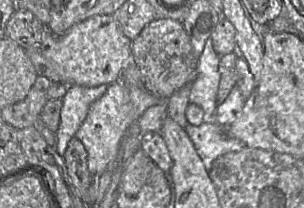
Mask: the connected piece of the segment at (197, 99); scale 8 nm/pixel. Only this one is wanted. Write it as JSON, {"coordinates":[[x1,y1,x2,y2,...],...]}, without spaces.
{"coordinates":[[211,37,205,43,204,50,198,58,197,76,191,84,189,103,203,109,205,123,216,123,216,94,220,81,220,56,215,52]]}

